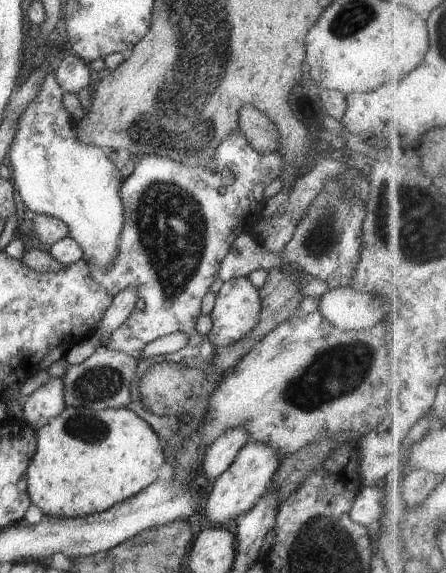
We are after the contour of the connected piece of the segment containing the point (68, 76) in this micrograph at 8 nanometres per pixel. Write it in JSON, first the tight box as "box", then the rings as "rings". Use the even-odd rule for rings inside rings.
{"box":[55,52,92,94],"rings":[[[72,52],[62,58],[55,70],[56,80],[65,92],[78,94],[82,88],[87,88],[92,80],[90,67],[86,61],[78,58]]]}

